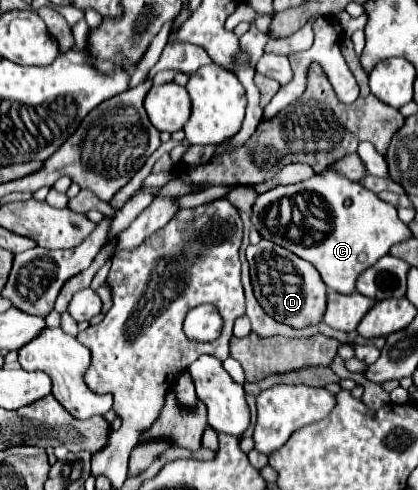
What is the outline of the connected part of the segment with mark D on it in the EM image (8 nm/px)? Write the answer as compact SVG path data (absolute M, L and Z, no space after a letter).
M261 239L257 245L247 247L247 261L251 267L255 297L265 313L293 329L303 329L321 321L321 317L325 315L327 287L311 263L267 239Z

